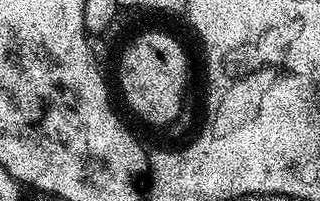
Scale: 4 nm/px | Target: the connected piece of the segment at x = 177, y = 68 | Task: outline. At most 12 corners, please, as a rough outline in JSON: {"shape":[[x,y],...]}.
{"shape":[[141,33],[117,81],[149,125],[181,113],[189,57],[169,33]]}

